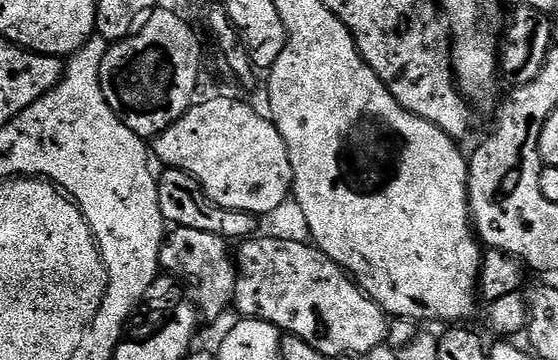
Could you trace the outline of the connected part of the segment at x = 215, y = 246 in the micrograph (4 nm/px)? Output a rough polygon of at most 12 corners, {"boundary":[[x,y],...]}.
{"boundary":[[172,228],[159,268],[177,275],[198,316],[215,321],[235,296],[228,238]]}

